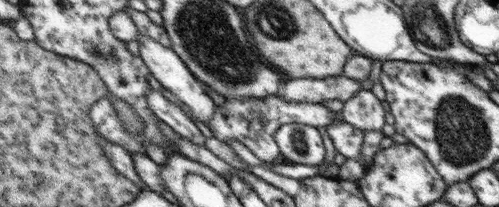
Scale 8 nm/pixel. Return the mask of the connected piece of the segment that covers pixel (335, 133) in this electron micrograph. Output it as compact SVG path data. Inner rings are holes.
M341 120L330 124L327 127L327 132L328 137L332 139L336 152L360 162L366 170L371 166L371 164L365 164L360 156L364 137L364 132L361 129Z

